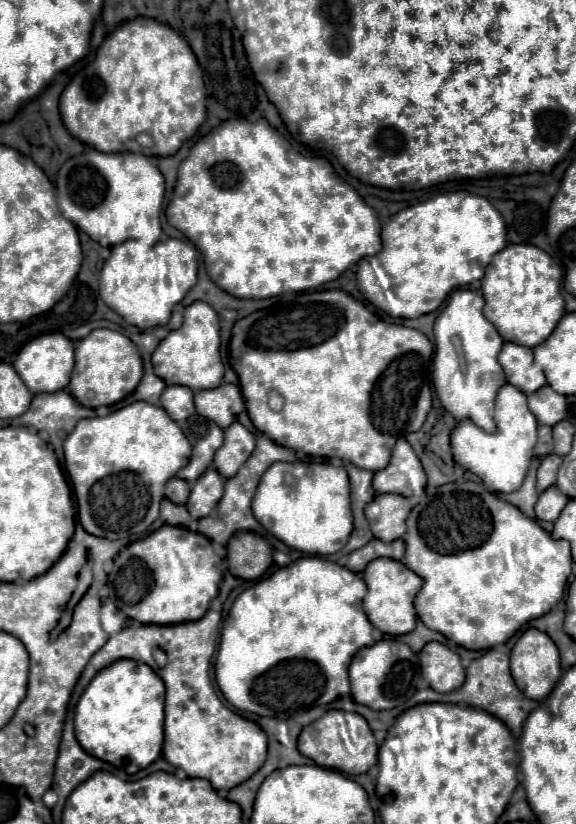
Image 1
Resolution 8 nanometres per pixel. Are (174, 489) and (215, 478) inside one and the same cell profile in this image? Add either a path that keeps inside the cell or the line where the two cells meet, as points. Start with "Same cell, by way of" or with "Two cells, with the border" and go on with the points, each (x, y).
Two cells, with the border (185, 505), (190, 496), (192, 483)

